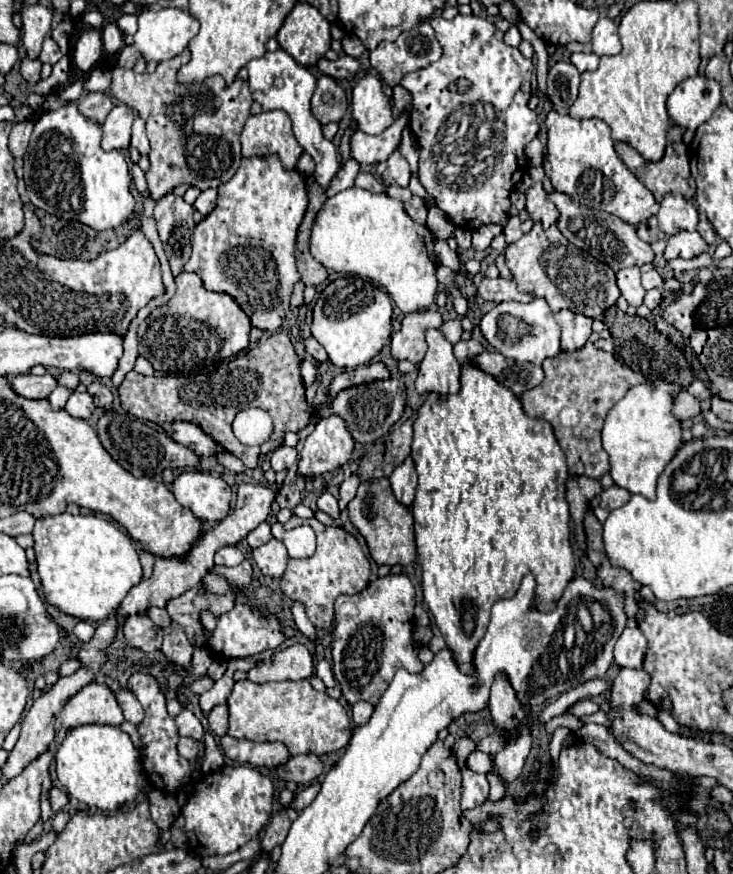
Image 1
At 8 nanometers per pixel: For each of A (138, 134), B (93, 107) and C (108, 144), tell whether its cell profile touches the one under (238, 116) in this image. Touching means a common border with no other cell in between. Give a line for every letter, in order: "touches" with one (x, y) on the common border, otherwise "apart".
A: touches (145, 133)
B: touches (111, 97)
C: touches (127, 106)

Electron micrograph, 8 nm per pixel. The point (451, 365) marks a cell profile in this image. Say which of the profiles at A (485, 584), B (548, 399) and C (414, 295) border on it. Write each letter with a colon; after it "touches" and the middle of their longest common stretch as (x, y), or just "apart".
A: touches (451, 393)
B: apart
C: apart

